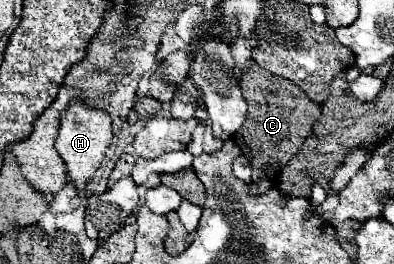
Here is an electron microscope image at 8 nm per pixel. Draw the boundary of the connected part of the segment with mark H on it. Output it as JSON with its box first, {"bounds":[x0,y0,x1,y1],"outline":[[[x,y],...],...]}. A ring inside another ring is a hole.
{"bounds":[56,101,112,189],"outline":[[[74,101],[70,111],[66,109],[62,113],[60,123],[62,125],[60,125],[60,135],[56,139],[56,149],[66,163],[68,179],[76,185],[76,189],[84,189],[84,185],[92,179],[94,171],[100,167],[100,161],[104,159],[104,151],[112,141],[112,119],[102,109],[94,109],[84,101]]]}

